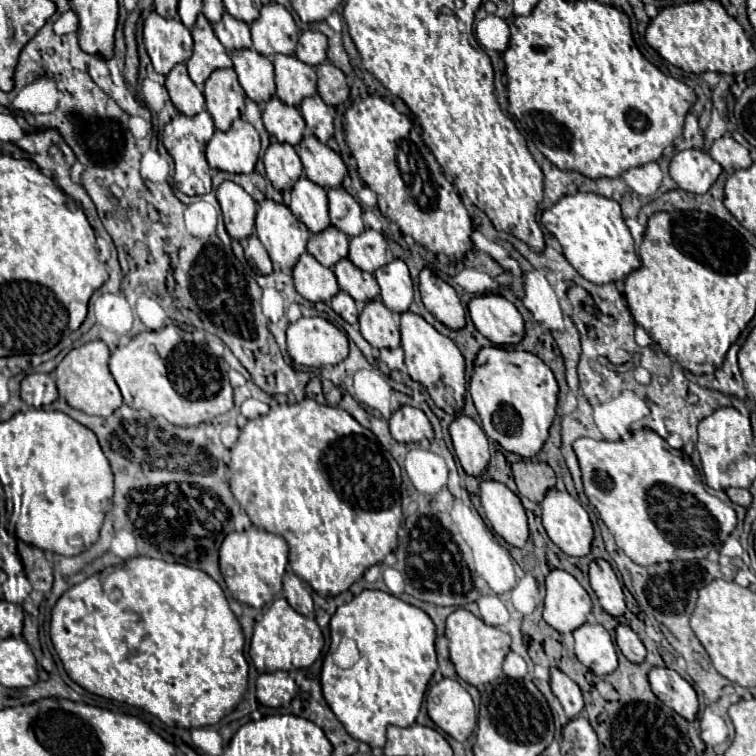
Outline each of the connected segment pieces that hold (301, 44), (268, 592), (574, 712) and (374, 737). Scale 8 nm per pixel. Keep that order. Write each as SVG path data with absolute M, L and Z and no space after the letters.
M306 29L298 37L296 57L308 65L318 65L326 59L326 47L328 47L328 37L324 37L324 33Z
M250 527L248 531L230 533L220 547L220 571L232 597L250 607L262 609L282 593L282 577L288 565L288 543L284 537L264 529Z
M550 669L550 685L552 685L552 693L560 699L566 717L568 719L578 717L584 709L580 687L566 673L560 673L560 669Z
M364 589L350 603L344 603L336 609L330 621L330 633L332 633L330 647L338 647L342 637L352 637L358 643L360 659L354 667L340 669L332 663L332 657L326 655L322 667L322 679L320 679L324 699L334 711L334 715L338 717L338 721L354 739L368 743L372 749L384 747L388 725L398 725L398 727L414 725L422 707L428 681L432 679L432 673L438 669L436 651L434 651L434 639L436 639L434 623L422 609L404 603L402 599L392 597L390 593L378 589Z

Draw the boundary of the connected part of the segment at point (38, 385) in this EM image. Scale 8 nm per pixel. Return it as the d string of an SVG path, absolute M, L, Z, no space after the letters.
M30 373L22 381L22 395L28 405L46 407L58 399L56 383L48 373Z

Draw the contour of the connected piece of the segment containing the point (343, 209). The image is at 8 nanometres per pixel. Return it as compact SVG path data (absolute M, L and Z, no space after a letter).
M342 187L328 191L328 205L330 205L330 221L342 233L354 237L356 233L364 231L362 223L362 207L360 203Z

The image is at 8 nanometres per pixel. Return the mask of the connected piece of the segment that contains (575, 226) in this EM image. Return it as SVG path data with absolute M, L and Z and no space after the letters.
M574 193L562 197L542 213L544 227L560 241L570 265L592 283L610 283L626 279L642 261L636 253L630 229L624 223L622 209L614 199L596 193Z

